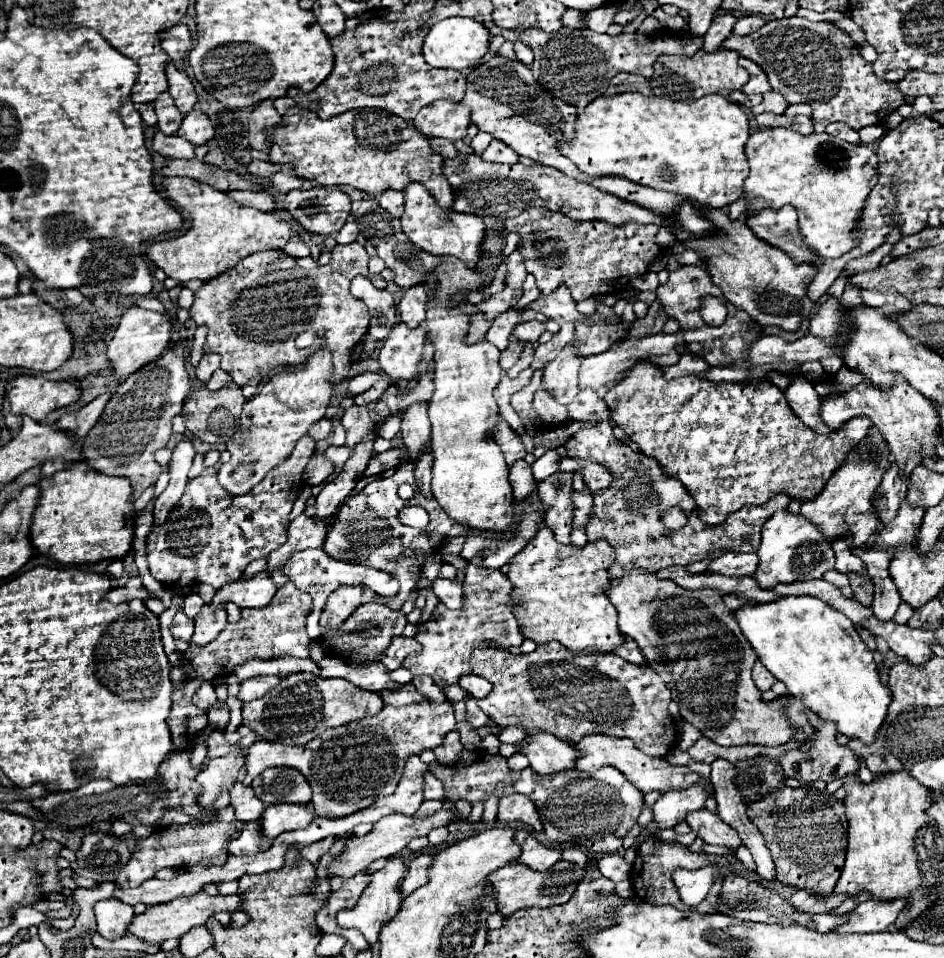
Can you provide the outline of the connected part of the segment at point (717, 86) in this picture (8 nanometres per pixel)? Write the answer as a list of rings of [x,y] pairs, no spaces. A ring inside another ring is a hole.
[[[699,49],[695,57],[679,57],[679,55],[663,55],[659,61],[655,61],[653,75],[649,79],[653,95],[667,97],[667,99],[677,99],[677,101],[689,101],[689,99],[699,99],[709,93],[727,93],[741,89],[749,81],[749,73],[737,63],[739,55],[735,51],[713,51],[707,53],[705,49]]]

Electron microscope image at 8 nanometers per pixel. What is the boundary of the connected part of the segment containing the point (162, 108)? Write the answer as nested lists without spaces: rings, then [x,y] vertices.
[[[165,91],[161,93],[155,101],[153,101],[153,107],[155,107],[155,113],[157,113],[157,127],[159,131],[163,131],[165,135],[175,135],[175,131],[179,129],[181,121],[183,121],[183,115],[179,113],[179,109],[175,109],[175,103],[171,101],[171,95]]]

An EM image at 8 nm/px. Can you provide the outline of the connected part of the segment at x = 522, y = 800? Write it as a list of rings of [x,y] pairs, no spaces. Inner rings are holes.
[[[513,793],[507,797],[499,799],[499,813],[497,819],[501,823],[511,823],[511,821],[523,821],[531,825],[535,831],[543,829],[543,823],[539,819],[539,813],[535,809],[535,803],[529,797],[523,797],[521,793]]]

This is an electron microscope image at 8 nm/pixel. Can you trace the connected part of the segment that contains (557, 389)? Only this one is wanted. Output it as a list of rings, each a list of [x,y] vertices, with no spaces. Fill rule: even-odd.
[[[571,341],[559,355],[543,369],[543,383],[559,401],[573,401],[577,389],[579,355],[575,355],[575,343]]]

